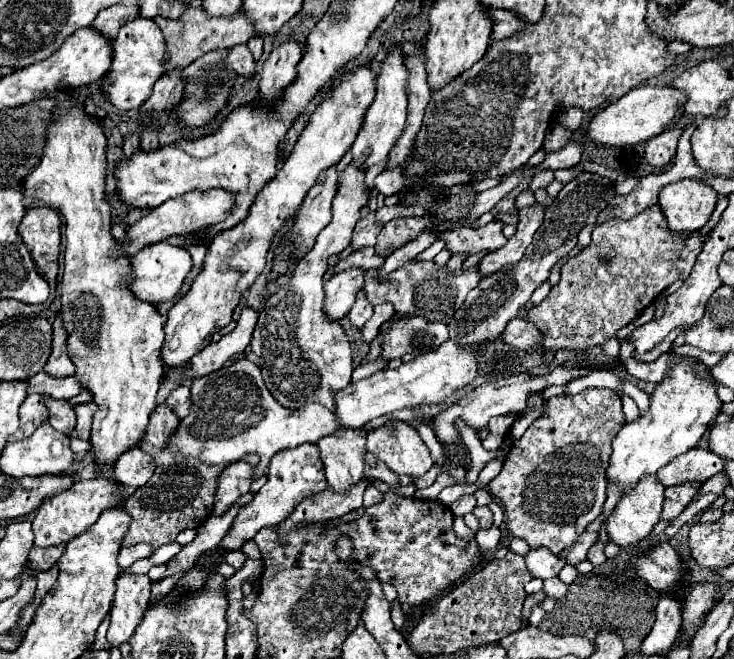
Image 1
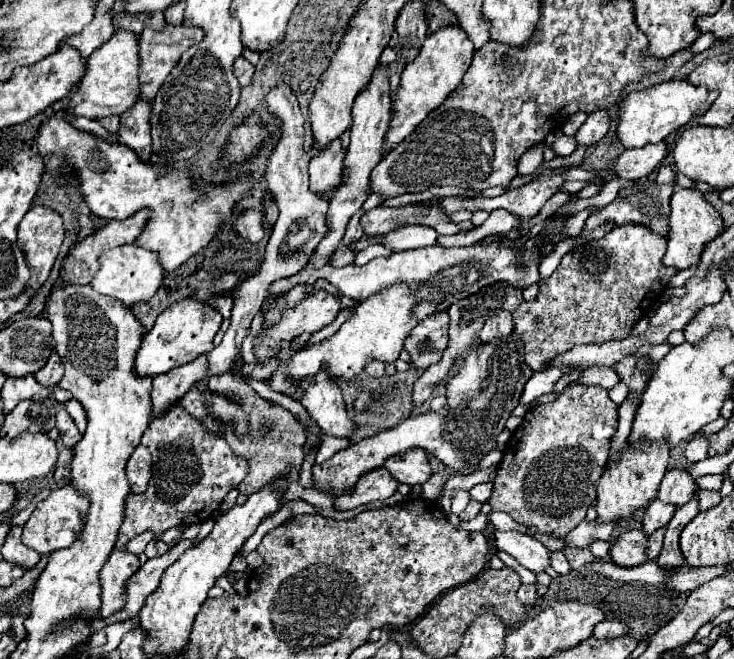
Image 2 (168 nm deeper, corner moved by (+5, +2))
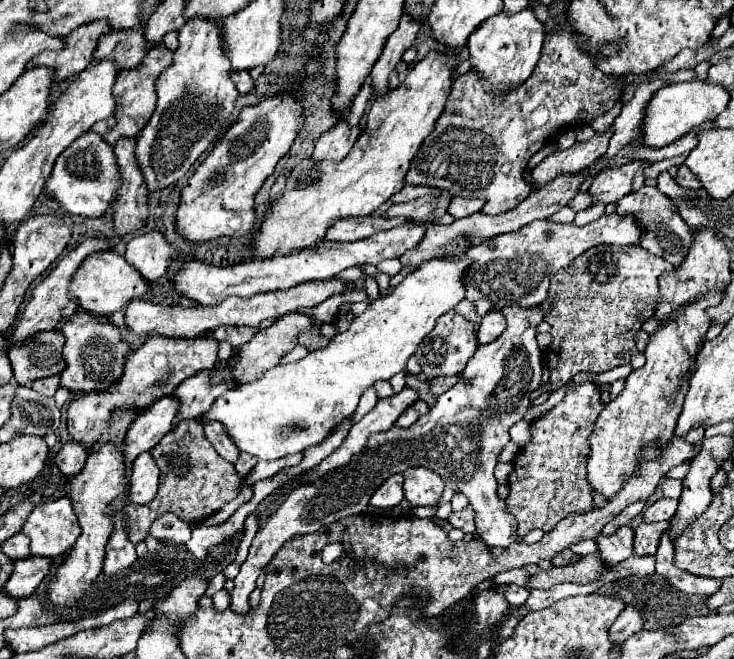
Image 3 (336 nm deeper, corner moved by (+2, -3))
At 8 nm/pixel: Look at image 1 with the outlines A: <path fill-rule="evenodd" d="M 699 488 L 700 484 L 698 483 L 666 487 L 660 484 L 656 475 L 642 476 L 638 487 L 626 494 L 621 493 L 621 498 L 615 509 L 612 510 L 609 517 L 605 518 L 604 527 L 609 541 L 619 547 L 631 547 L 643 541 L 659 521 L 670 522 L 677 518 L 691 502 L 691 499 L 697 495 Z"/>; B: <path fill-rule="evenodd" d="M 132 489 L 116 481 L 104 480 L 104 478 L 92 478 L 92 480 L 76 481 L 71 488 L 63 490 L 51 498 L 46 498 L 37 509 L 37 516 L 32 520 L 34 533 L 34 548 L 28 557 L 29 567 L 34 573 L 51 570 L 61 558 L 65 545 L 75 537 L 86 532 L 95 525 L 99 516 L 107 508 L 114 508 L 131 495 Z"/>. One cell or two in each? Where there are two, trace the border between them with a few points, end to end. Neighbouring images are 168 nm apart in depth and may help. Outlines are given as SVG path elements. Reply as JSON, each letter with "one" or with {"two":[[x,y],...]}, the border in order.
{"A":{"two":[[665,486],[663,503],[660,520]]},"B":{"two":[[64,545],[60,543],[46,547],[34,546]]}}

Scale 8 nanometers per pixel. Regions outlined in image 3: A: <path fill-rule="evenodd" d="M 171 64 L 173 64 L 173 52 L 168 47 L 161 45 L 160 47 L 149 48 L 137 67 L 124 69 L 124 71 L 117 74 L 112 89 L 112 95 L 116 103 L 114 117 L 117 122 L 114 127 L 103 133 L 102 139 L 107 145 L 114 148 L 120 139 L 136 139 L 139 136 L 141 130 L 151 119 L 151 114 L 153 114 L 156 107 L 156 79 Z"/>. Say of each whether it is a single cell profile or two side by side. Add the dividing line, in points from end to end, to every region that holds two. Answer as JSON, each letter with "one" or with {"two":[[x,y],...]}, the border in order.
{"A":"one"}

